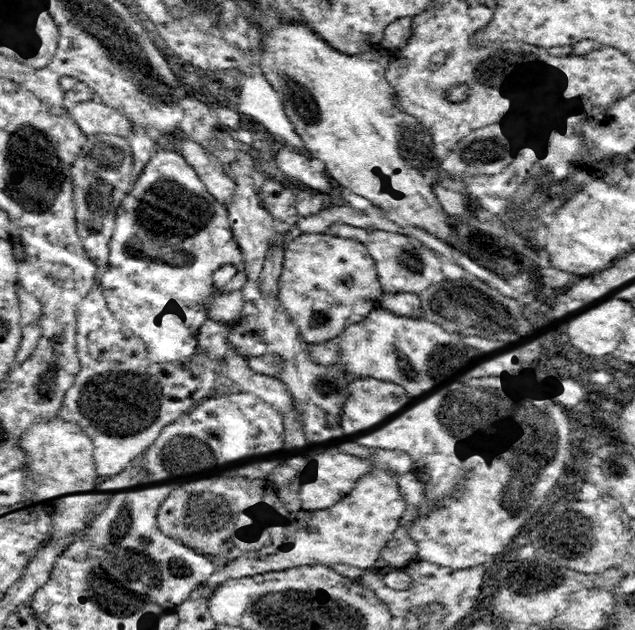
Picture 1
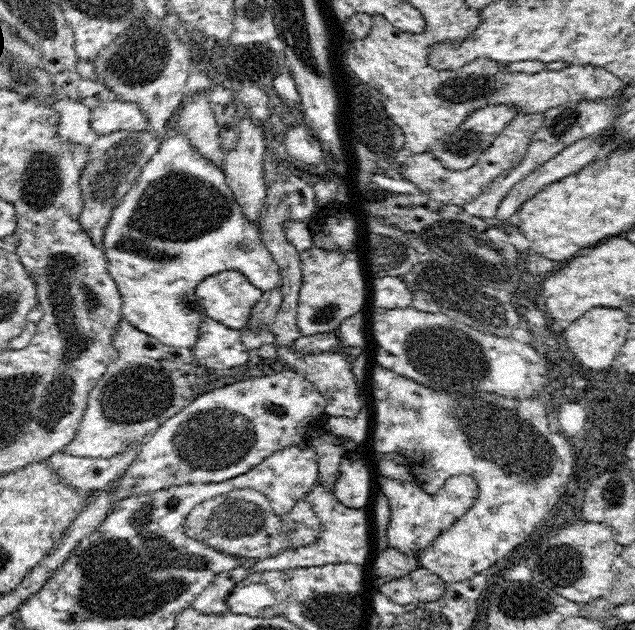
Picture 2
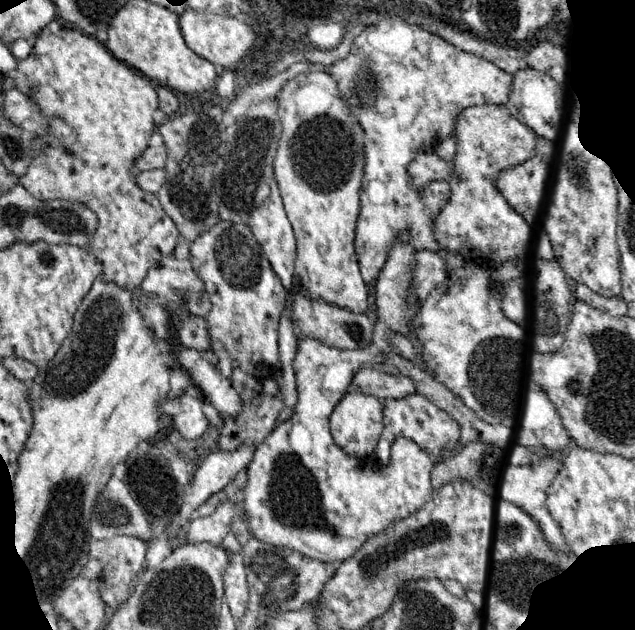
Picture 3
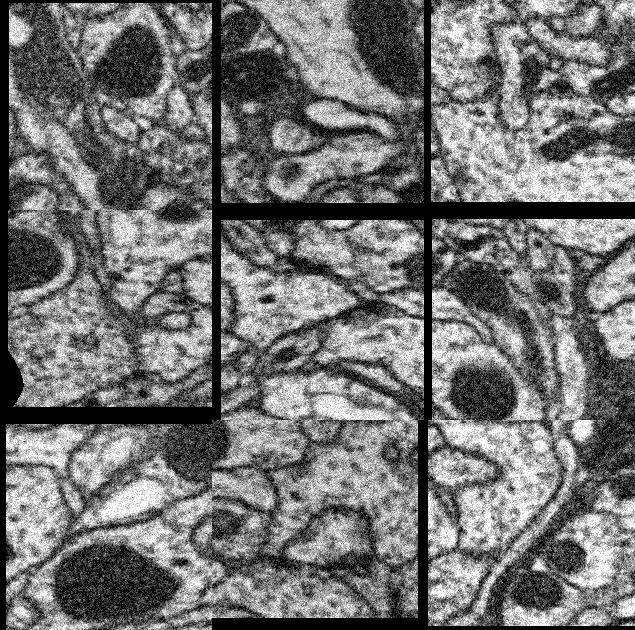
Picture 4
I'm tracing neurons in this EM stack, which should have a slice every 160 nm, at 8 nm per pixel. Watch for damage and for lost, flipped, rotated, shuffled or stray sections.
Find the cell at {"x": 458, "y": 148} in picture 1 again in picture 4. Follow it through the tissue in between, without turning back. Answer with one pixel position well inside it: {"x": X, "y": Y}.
{"x": 524, "y": 67}

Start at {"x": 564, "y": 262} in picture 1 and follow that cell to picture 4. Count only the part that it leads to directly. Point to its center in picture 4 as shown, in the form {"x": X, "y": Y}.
{"x": 583, "y": 169}

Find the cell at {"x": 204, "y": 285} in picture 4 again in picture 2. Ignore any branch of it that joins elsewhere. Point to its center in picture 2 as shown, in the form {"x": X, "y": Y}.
{"x": 226, "y": 298}

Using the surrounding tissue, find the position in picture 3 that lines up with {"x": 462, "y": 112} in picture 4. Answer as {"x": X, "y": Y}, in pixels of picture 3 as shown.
{"x": 95, "y": 271}

